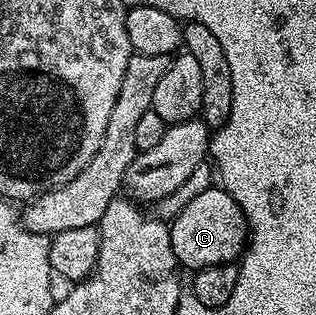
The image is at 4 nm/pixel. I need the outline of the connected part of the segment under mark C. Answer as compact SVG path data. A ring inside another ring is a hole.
M213 185L213 187L206 188L205 191L198 192L177 213L176 220L171 220L170 241L174 245L174 257L181 268L199 269L219 263L236 263L241 258L248 242L248 222L244 219L238 201L234 201L234 197L230 197L230 193L226 193L223 187Z

